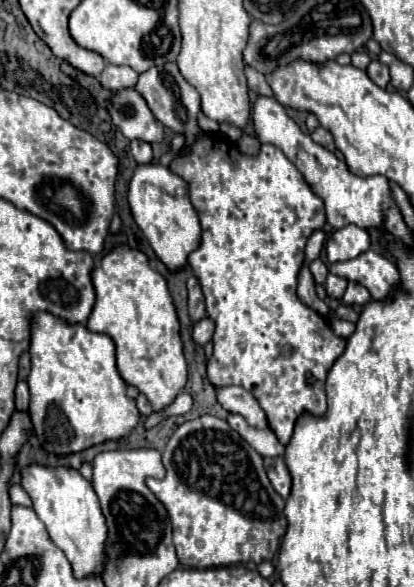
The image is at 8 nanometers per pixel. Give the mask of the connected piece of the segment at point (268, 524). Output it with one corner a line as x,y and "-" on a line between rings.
205,414
183,422
169,438
161,456
167,472
165,478
147,478
145,484
169,512
173,544
177,548
181,566
211,568
245,564
249,560
259,564
263,560
271,560
277,554
279,542
287,530
287,518
283,516
285,502
273,490
263,468
263,458
225,420

